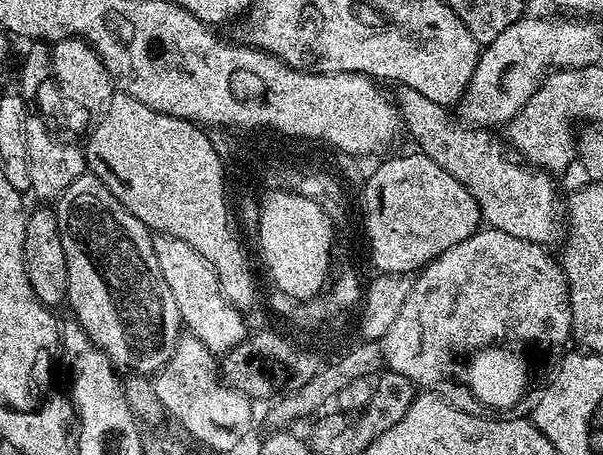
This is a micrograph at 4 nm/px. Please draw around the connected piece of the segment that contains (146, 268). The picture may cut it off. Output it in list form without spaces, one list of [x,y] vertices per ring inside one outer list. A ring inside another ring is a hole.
[[[86,173],[78,177],[63,194],[61,198],[56,200],[55,212],[58,219],[59,236],[62,237],[63,251],[66,253],[67,261],[67,277],[69,278],[69,297],[68,306],[73,306],[72,314],[75,316],[77,323],[91,337],[91,341],[99,349],[103,349],[103,353],[107,353],[107,357],[111,360],[114,367],[124,369],[129,373],[156,373],[161,370],[168,359],[173,357],[173,347],[179,338],[179,332],[182,330],[183,324],[181,314],[179,313],[179,305],[175,305],[175,297],[171,297],[171,288],[168,287],[167,281],[163,281],[163,272],[159,270],[159,261],[155,261],[155,249],[153,248],[154,236],[149,228],[145,227],[137,218],[133,216],[127,209],[123,209],[123,205],[111,193],[111,189],[107,189],[96,176]],[[128,323],[138,323],[139,326],[145,327],[136,335]]]

